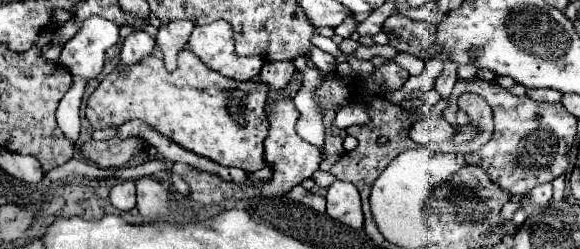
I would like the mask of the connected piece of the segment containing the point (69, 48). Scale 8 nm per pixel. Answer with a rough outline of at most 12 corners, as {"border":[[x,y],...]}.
{"border":[[87,17],[63,45],[59,63],[73,75],[101,73],[119,27]]}

